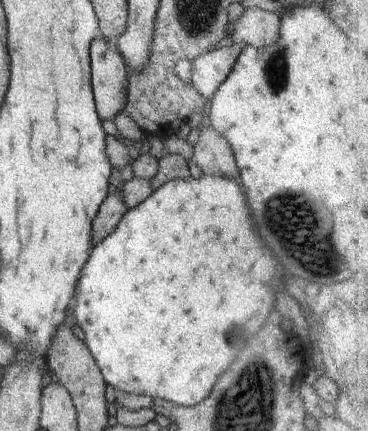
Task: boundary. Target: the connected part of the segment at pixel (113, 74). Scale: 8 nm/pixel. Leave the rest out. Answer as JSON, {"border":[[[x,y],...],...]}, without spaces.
{"border":[[[104,38],[92,40],[90,56],[92,56],[92,88],[94,88],[94,96],[96,96],[99,119],[101,121],[112,121],[119,112],[125,110],[129,91],[128,66],[123,56],[116,52]]]}

